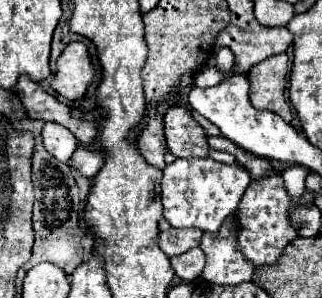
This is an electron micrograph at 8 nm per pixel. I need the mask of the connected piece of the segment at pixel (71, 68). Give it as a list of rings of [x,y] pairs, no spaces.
[[[73,41],[57,59],[57,73],[51,87],[65,99],[79,99],[91,87],[95,79],[95,67],[91,55],[81,41]]]

